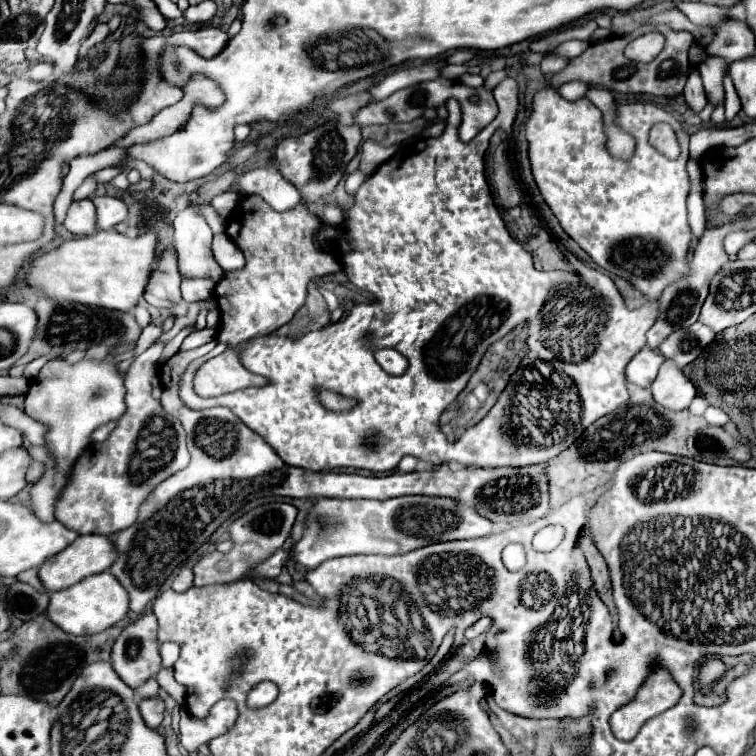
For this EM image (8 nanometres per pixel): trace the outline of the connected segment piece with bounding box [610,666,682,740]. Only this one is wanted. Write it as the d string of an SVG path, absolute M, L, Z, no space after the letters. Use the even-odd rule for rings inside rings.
M654 666L654 670L638 688L636 696L612 714L610 726L614 736L632 740L646 720L672 708L680 696L682 688L676 684L670 672L664 666Z

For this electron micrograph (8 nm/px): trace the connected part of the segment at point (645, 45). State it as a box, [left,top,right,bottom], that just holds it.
[625,32,664,63]

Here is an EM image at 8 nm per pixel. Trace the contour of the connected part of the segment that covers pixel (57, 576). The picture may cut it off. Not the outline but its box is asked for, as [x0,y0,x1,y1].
[38,534,114,592]

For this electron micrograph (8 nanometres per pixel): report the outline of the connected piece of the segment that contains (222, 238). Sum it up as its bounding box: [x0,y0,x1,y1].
[212,234,244,272]

